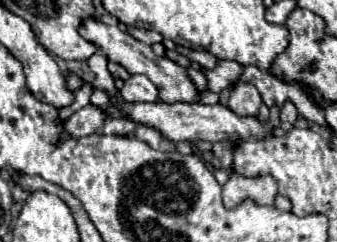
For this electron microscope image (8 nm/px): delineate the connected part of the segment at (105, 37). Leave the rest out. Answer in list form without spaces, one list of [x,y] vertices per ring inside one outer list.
[[[86,20],[82,24],[82,28],[80,28],[80,34],[86,40],[96,42],[102,48],[102,52],[108,56],[108,60],[124,66],[130,74],[144,74],[144,76],[148,76],[156,84],[162,102],[166,102],[166,104],[176,104],[176,102],[188,102],[188,104],[192,104],[192,102],[200,100],[202,92],[198,90],[198,86],[194,84],[194,80],[188,76],[186,68],[182,68],[180,64],[172,62],[166,56],[156,56],[148,44],[132,38],[128,32],[120,30],[118,26],[108,26],[102,20]]]

